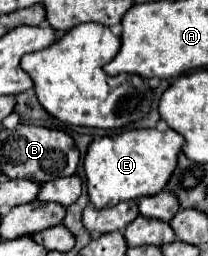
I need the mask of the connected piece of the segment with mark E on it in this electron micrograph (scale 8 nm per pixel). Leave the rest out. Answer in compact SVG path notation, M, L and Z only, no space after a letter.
M131 129L95 139L83 161L91 205L97 209L115 207L121 201L161 193L177 169L177 157L183 145L185 139L173 129Z

